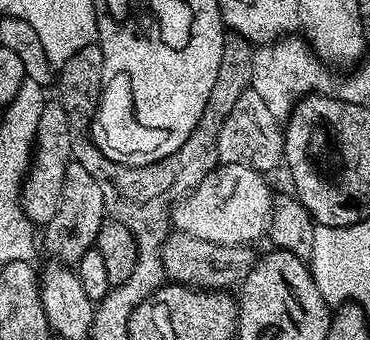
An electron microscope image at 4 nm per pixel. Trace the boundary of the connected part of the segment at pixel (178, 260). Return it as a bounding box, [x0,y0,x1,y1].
[162,230,256,290]

